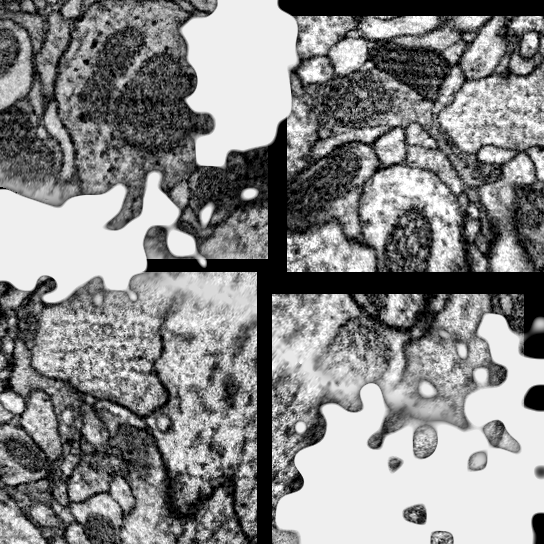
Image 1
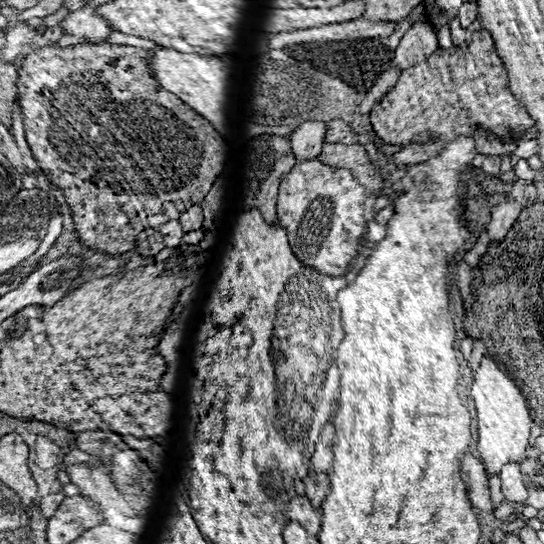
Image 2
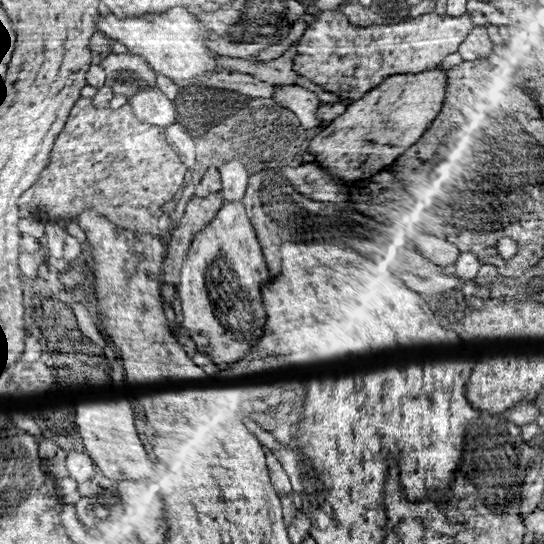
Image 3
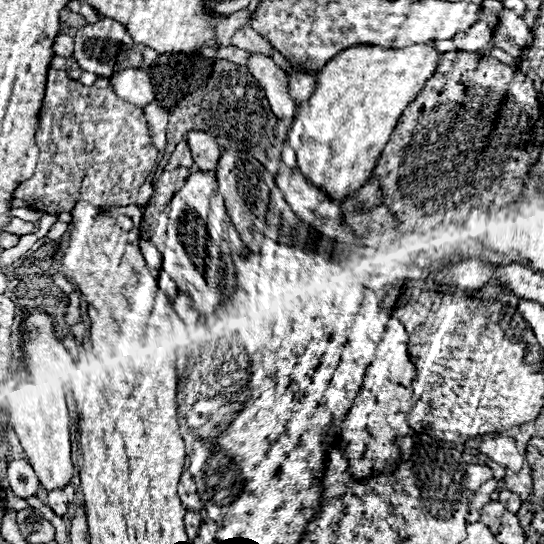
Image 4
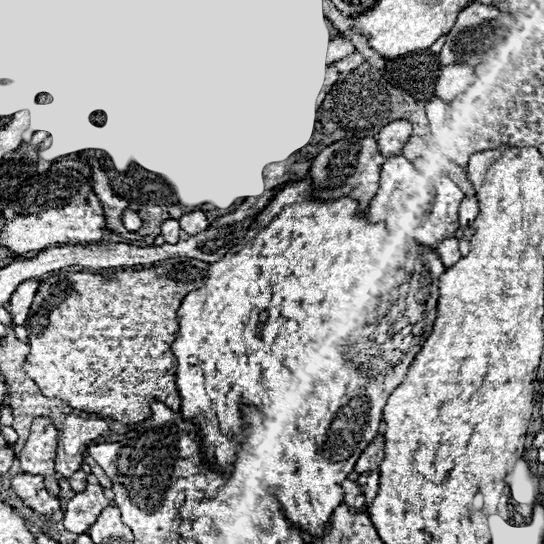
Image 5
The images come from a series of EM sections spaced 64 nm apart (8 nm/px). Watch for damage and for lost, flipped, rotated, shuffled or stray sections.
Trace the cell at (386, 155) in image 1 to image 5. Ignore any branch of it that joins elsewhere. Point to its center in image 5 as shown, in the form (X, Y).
(392, 138)

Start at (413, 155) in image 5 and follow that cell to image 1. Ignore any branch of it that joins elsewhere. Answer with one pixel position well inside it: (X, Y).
(417, 136)

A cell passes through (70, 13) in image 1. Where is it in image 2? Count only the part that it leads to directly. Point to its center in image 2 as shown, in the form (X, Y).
(18, 37)

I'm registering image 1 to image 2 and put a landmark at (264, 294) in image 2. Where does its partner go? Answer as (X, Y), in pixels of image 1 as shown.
(312, 329)

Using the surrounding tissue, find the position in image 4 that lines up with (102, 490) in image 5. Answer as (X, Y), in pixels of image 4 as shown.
(486, 507)

